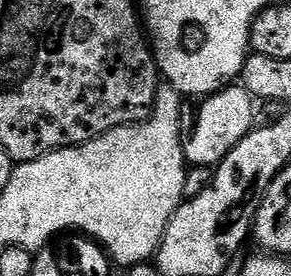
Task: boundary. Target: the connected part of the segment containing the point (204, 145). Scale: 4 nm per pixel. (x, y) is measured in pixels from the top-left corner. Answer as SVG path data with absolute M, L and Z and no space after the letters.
M234 83L204 98L198 105L201 106L190 117L188 114L184 118L181 127L181 146L185 152L186 162L190 166L216 167L255 128L253 121L255 101L245 90L244 85Z

